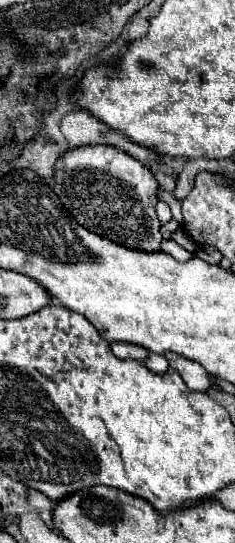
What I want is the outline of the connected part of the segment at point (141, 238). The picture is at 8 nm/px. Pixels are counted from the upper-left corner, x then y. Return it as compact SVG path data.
M110 144L72 148L62 160L66 168L56 172L54 192L80 226L132 250L160 252L164 238L156 216L158 182L146 164Z

